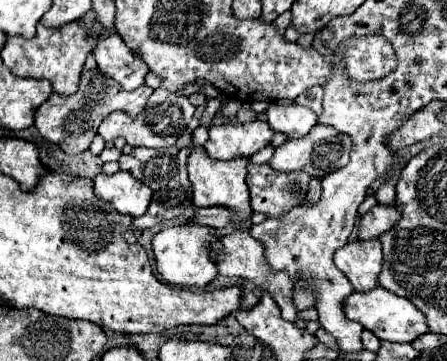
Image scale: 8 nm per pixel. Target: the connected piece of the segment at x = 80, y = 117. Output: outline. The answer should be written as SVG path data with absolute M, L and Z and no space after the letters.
M95 68L95 70L81 74L81 84L75 94L59 96L57 92L53 92L51 98L37 108L35 128L47 142L57 144L65 154L81 154L83 150L89 148L89 144L91 144L93 136L97 134L97 128L105 116L109 116L115 110L123 110L131 118L137 118L137 114L145 108L151 94L153 94L153 90L145 84L133 92L125 92L117 82L109 80L105 74L97 72L97 68Z

